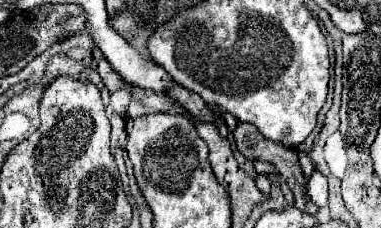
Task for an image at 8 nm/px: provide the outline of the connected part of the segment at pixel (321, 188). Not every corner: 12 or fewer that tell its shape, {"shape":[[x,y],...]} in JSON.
{"shape":[[317,170],[309,194],[319,208],[327,206],[327,178]]}

